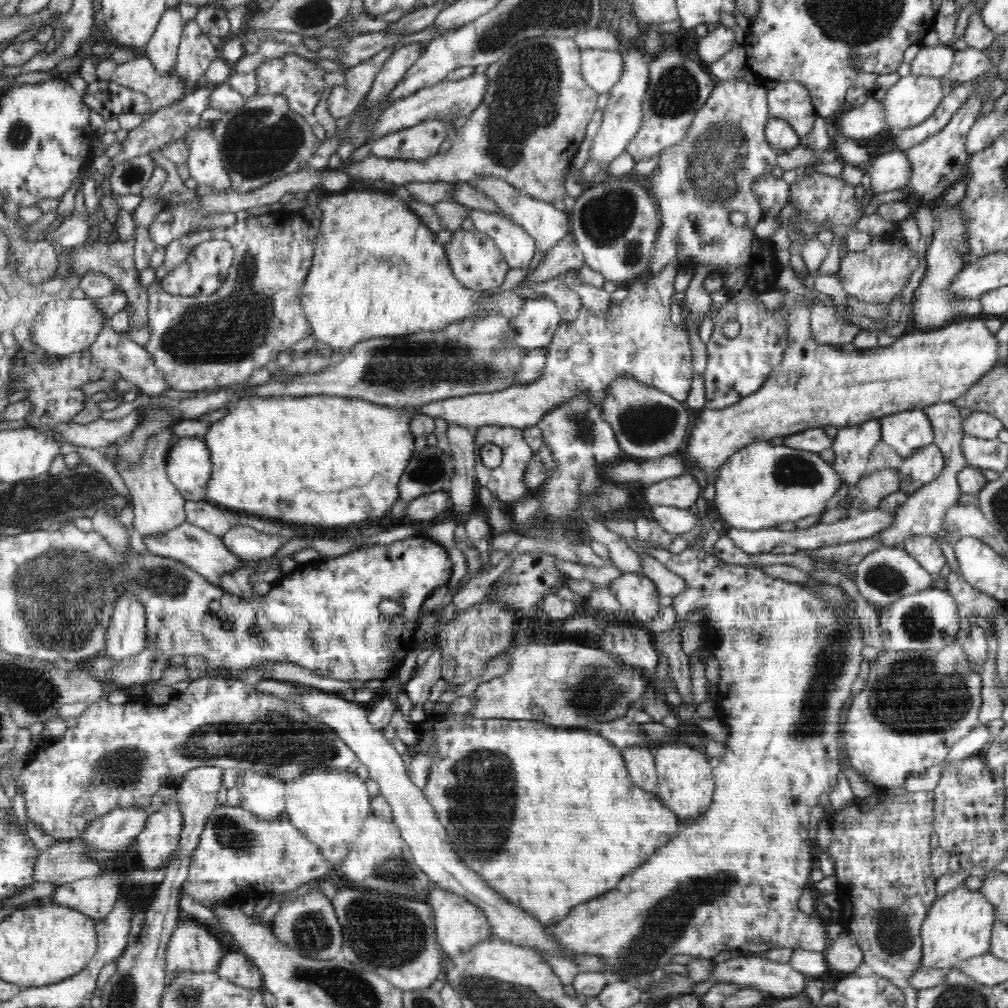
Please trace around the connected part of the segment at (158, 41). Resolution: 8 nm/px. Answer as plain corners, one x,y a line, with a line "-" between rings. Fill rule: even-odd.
178,8
166,9
152,38
146,43
144,56
152,61
156,71
163,76
175,74
177,50
185,23

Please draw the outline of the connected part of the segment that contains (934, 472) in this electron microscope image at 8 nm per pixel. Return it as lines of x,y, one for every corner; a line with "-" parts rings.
934,443
922,446
912,456
902,460
902,466
898,468
899,490
912,494
938,478
942,470
944,470
944,455
938,446

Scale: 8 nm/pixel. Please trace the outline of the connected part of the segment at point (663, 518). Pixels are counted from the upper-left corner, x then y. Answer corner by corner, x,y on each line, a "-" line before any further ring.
652,506
652,519
658,521
666,532
675,535
686,535
692,528
696,528
698,517
690,512
690,509
678,508
676,506

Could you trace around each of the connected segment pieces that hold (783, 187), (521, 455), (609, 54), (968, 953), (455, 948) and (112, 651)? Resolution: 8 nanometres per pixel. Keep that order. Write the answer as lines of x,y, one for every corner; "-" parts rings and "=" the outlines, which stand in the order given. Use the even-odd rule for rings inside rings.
763,174
751,184
752,192
757,196
761,211
767,217
776,217
780,209
789,202
790,185
773,175
=
484,426
484,428
478,428
475,442
475,480
478,480
480,486
488,488
491,494
500,500
511,505
514,502
526,498
528,495
536,495
537,490
532,490
530,487
526,487
524,483
524,474
526,468
528,468
529,460
533,457
532,449
525,441
524,430
520,428
514,428
513,426
-
484,444
496,444
502,448
502,461
496,468
486,467
480,458
479,451
482,450
=
598,48
581,50
581,74
598,95
609,93
624,73
620,51
=
960,885
937,898
921,924
921,967
953,968
966,958
990,953
990,936
995,921
994,906
979,890
970,891
=
432,885
427,894
426,902
433,910
437,941
445,956
464,954
466,950
474,948
478,942
482,942
482,940
488,938
488,936
493,935
492,927
483,910
475,904
468,902
465,898
459,896
459,894
446,892
=
122,594
114,603
106,634
104,653
117,662
138,654
147,645
146,609
132,594

